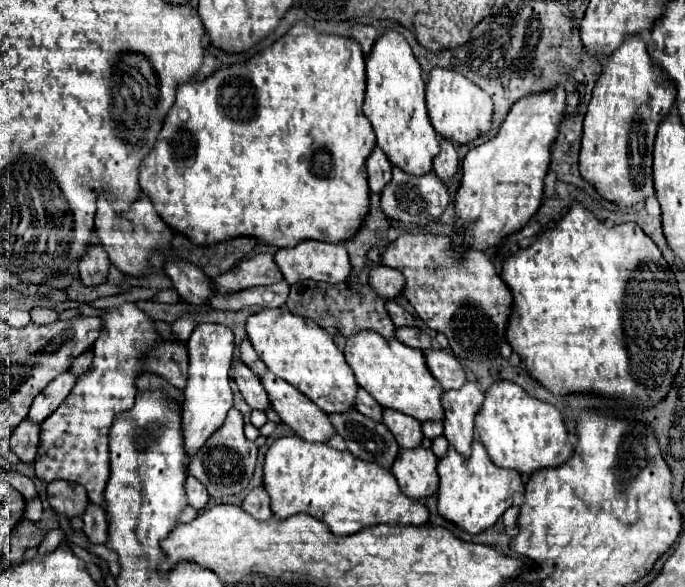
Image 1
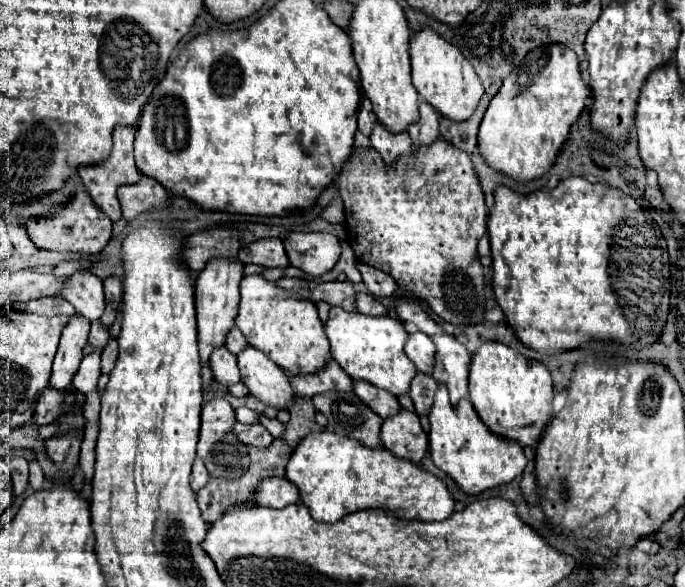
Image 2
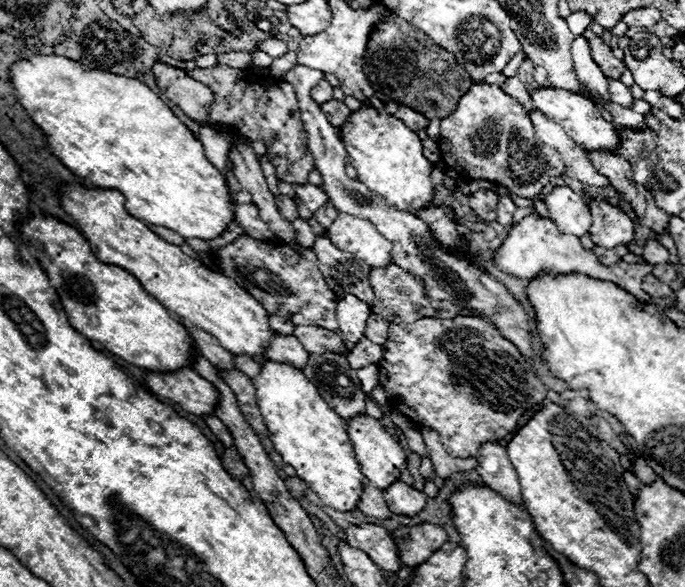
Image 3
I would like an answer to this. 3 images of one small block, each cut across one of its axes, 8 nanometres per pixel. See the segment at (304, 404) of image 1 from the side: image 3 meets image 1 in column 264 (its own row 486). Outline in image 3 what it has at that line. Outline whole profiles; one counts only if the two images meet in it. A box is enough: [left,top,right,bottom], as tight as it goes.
[346,414,408,492]

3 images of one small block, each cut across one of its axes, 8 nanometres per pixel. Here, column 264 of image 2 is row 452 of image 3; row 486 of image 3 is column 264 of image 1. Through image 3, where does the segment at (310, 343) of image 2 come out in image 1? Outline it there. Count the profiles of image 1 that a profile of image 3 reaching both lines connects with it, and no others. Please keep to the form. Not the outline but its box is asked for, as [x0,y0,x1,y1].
[246,308,358,414]

